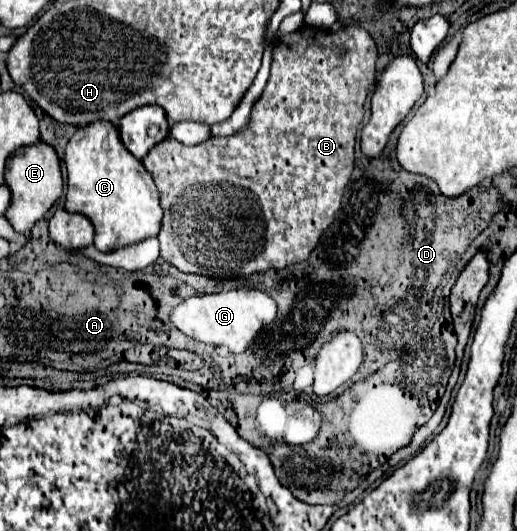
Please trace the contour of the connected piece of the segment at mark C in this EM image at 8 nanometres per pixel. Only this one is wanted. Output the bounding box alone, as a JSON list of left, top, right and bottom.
[65,121,163,251]

